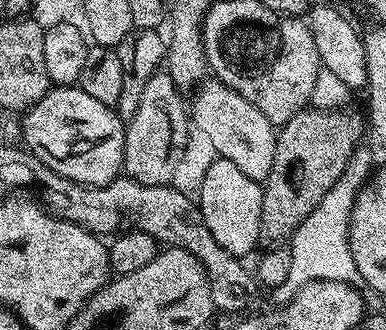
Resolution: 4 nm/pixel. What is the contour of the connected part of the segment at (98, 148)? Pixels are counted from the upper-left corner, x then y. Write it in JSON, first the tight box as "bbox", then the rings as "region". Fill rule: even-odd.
{"bbox":[22,85,126,186],"region":[[[78,85],[48,90],[22,118],[22,145],[53,172],[86,186],[104,186],[120,177],[126,142],[124,119],[112,107],[101,104],[101,100],[93,100],[93,96]]]}

